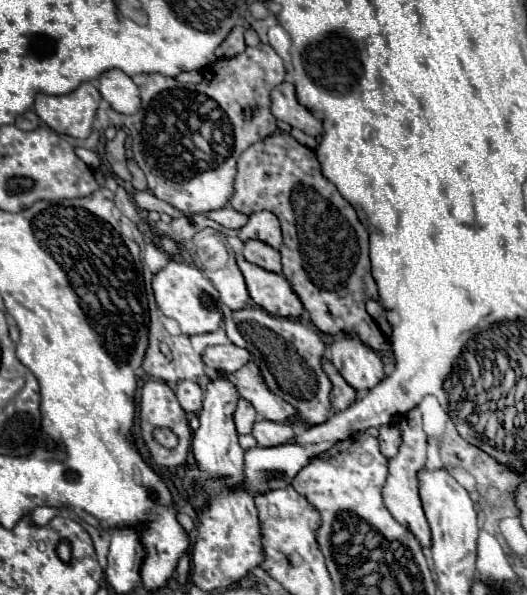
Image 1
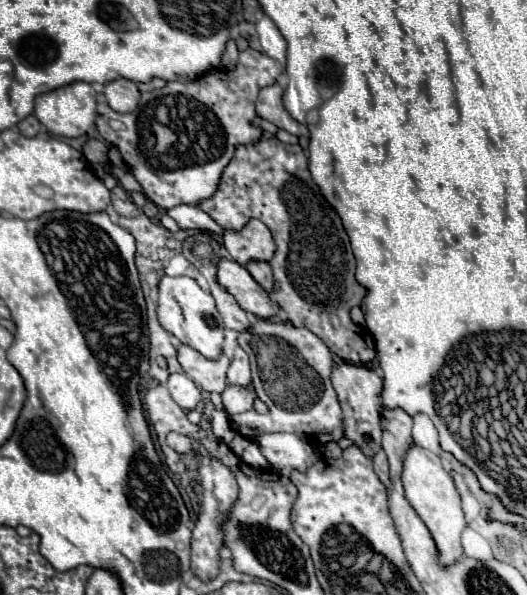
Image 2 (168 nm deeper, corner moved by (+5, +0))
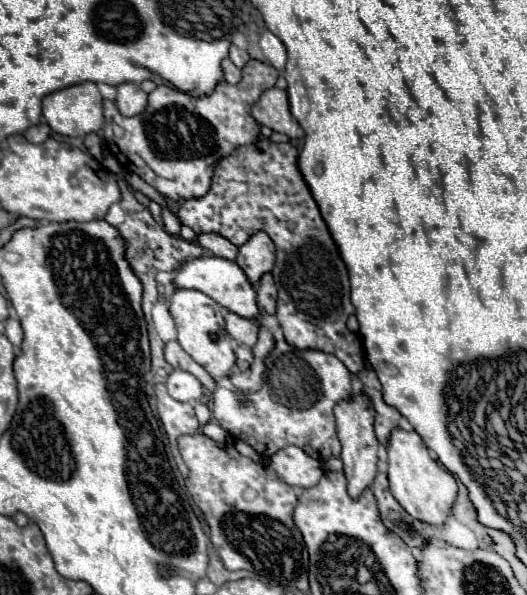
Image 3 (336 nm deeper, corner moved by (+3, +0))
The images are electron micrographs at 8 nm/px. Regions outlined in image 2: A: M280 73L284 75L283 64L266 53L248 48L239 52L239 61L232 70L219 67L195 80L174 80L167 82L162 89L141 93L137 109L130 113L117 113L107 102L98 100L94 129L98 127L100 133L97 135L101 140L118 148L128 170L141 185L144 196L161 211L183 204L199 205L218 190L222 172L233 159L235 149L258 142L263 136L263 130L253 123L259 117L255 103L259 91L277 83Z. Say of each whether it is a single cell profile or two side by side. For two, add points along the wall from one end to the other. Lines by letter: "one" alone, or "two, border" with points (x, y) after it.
A: one

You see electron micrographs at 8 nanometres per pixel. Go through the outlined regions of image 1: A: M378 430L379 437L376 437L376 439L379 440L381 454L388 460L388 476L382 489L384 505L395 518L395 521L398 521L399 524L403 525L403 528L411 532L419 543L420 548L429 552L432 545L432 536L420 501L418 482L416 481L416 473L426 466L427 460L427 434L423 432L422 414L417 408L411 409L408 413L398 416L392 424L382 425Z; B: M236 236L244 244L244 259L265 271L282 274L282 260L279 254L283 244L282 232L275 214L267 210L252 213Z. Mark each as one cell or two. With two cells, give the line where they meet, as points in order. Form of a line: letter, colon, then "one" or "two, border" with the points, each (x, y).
A: two, border (393, 422), (399, 430), (400, 441), (397, 452), (388, 460)
B: two, border (243, 243), (246, 240), (258, 239), (278, 250)

